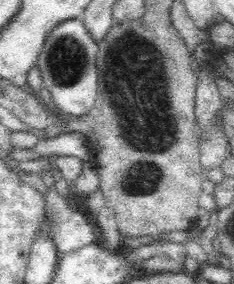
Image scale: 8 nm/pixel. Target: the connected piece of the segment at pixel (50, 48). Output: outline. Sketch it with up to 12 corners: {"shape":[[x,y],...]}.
{"shape":[[81,18],[48,32],[36,65],[60,112],[94,108],[97,44]]}

